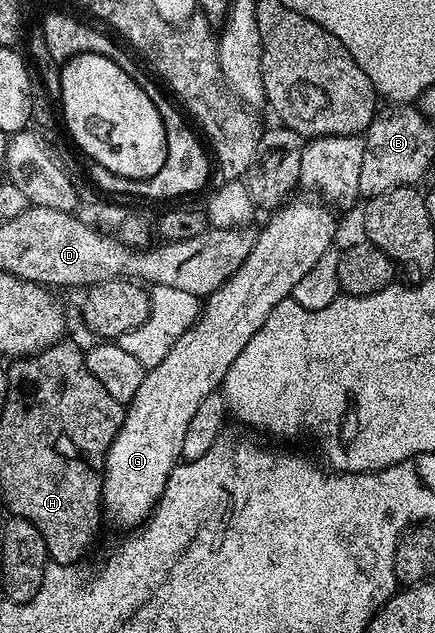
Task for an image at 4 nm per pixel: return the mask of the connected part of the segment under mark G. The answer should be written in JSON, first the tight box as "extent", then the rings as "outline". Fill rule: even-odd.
{"extent":[102,200,337,527],"outline":[[[323,200],[316,201],[296,201],[285,203],[271,214],[272,217],[261,228],[256,235],[256,242],[250,251],[250,255],[246,255],[246,261],[238,267],[238,271],[234,271],[234,275],[230,275],[230,279],[226,279],[226,283],[222,283],[206,300],[203,302],[200,315],[196,322],[187,329],[179,339],[174,342],[168,349],[164,350],[164,358],[162,363],[151,366],[145,372],[142,379],[142,387],[138,387],[138,395],[132,401],[129,401],[124,411],[124,422],[118,431],[118,435],[114,439],[114,443],[110,443],[110,451],[106,455],[106,463],[104,464],[104,503],[102,513],[105,518],[108,517],[116,525],[136,525],[132,527],[143,526],[144,522],[152,516],[153,509],[160,501],[162,491],[166,487],[166,483],[172,474],[172,468],[181,460],[180,452],[182,451],[182,442],[186,440],[186,427],[190,427],[190,419],[194,419],[194,411],[198,411],[198,403],[202,403],[202,399],[206,399],[206,395],[217,392],[224,384],[224,377],[230,371],[230,367],[234,363],[234,359],[238,359],[238,355],[242,355],[242,347],[246,347],[246,343],[250,343],[250,339],[254,339],[254,335],[262,327],[262,323],[266,323],[266,319],[270,315],[270,311],[274,311],[274,307],[278,303],[289,300],[292,295],[292,289],[298,283],[298,279],[302,279],[302,275],[306,275],[306,271],[310,271],[310,267],[314,267],[314,263],[318,263],[318,259],[322,259],[322,255],[326,255],[328,249],[333,248],[336,237],[336,217],[337,214]]]}

